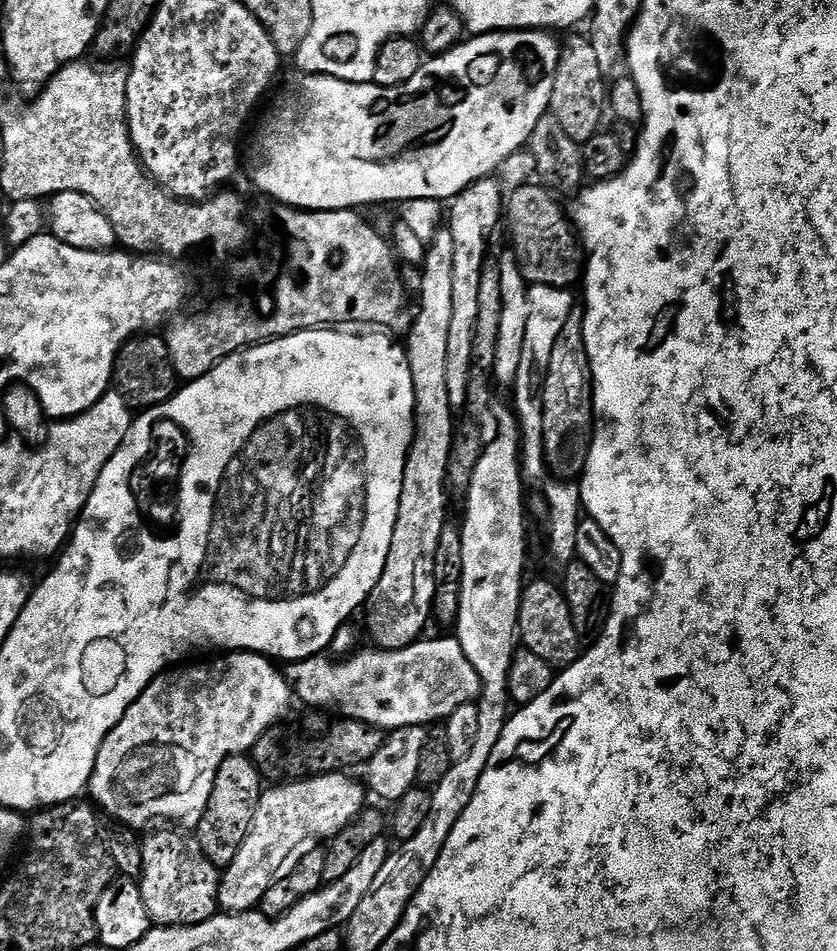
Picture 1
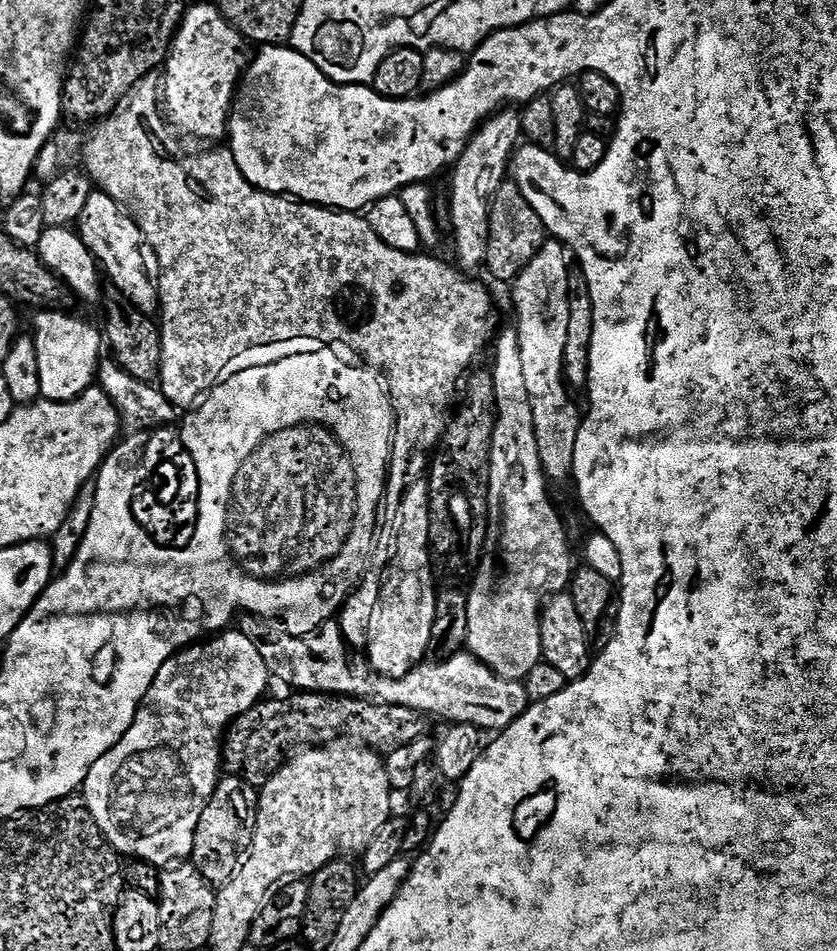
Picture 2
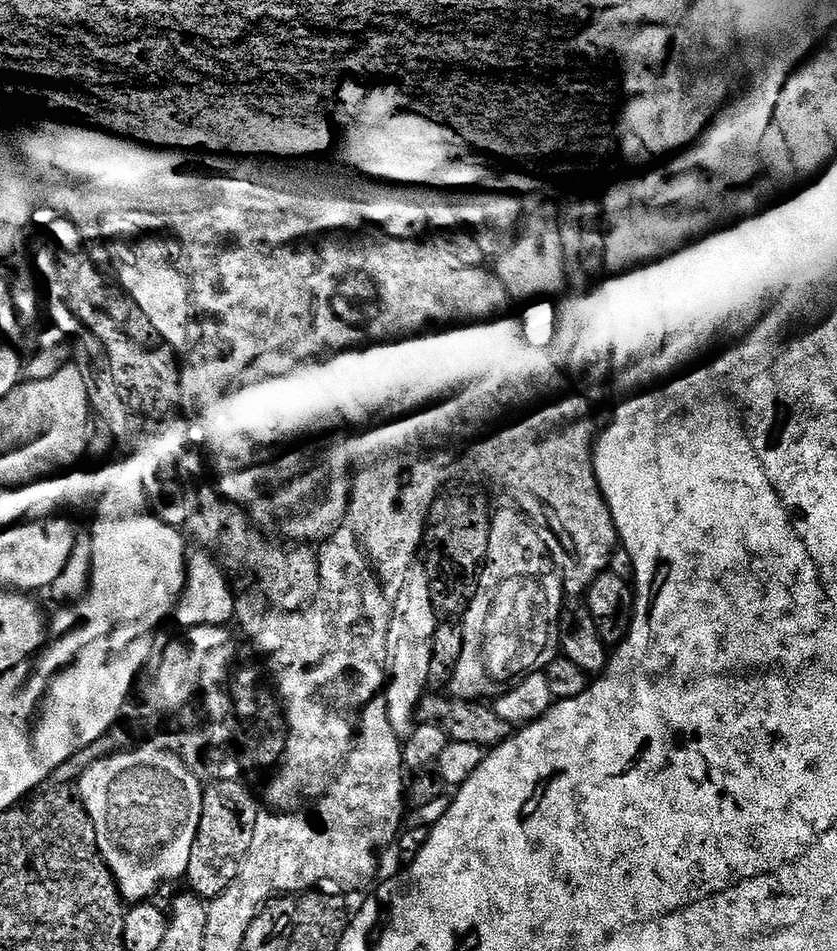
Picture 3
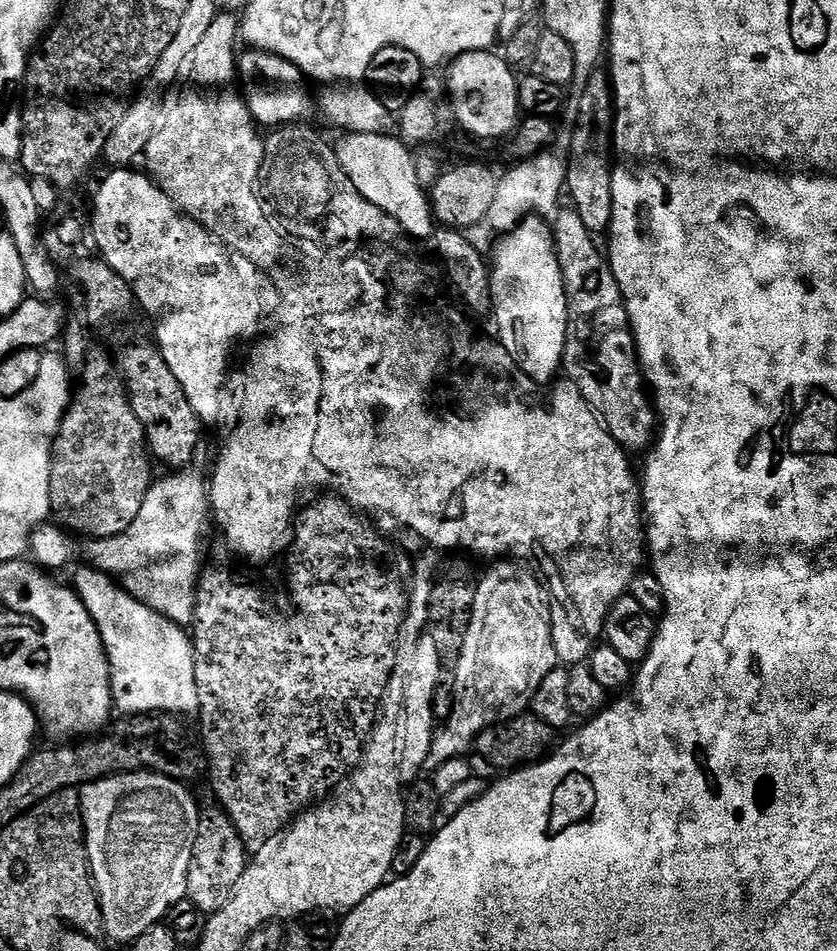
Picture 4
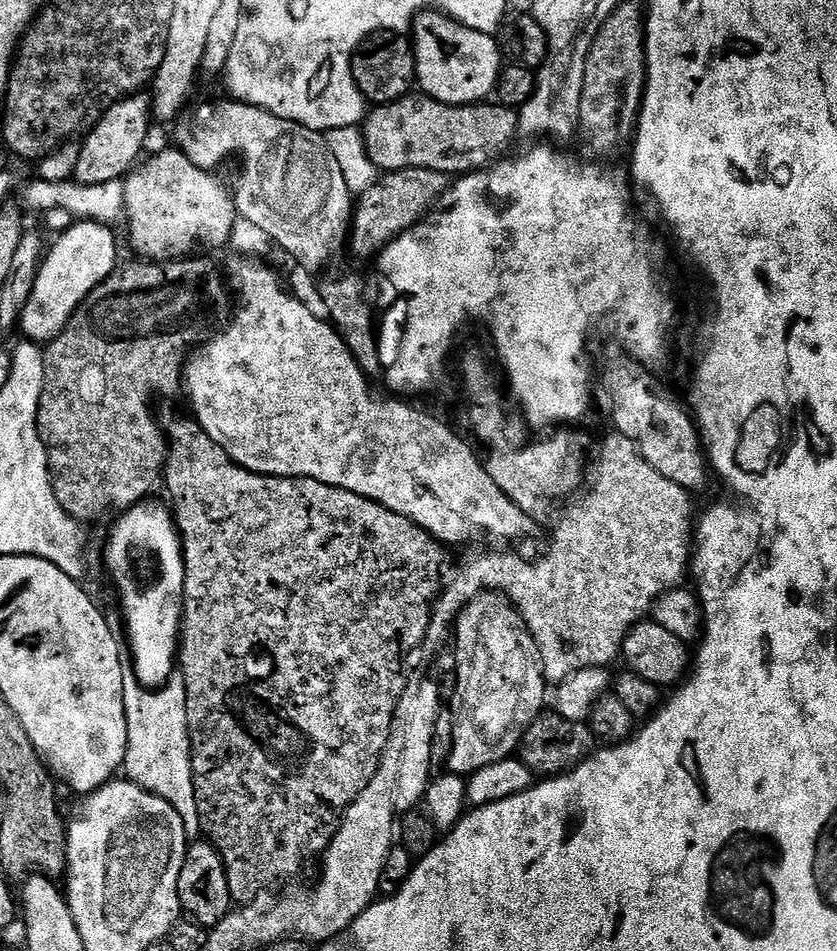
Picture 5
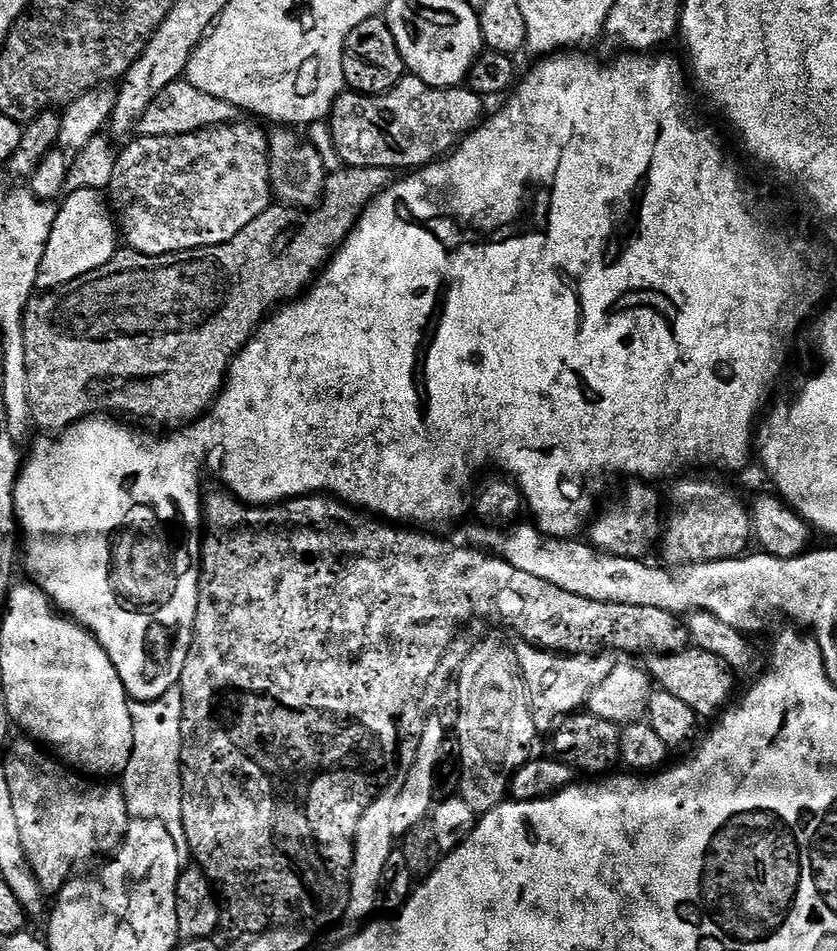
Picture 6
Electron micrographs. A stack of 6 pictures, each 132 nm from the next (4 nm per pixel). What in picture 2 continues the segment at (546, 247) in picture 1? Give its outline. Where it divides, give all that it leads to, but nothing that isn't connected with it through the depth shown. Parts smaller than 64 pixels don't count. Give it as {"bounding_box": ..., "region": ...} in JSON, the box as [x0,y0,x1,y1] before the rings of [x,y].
{"bounding_box":[486,182,546,281],"region":[[[505,182],[496,192],[491,203],[491,216],[489,217],[489,244],[486,250],[486,268],[492,271],[496,280],[515,281],[525,266],[541,255],[544,248],[546,233],[542,218],[534,214],[534,206],[526,202],[522,190],[511,182]]]}

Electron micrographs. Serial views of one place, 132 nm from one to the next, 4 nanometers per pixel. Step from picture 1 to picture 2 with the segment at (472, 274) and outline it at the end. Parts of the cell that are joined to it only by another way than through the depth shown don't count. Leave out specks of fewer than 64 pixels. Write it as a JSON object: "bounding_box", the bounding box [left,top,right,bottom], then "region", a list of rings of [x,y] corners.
{"bounding_box":[450,118,522,272],"region":[[[500,118],[489,119],[477,129],[477,133],[469,140],[462,155],[456,160],[450,174],[450,218],[456,242],[456,260],[459,267],[467,272],[474,272],[474,269],[485,265],[492,199],[506,182],[511,156],[522,136],[522,124],[519,119],[496,119]]]}

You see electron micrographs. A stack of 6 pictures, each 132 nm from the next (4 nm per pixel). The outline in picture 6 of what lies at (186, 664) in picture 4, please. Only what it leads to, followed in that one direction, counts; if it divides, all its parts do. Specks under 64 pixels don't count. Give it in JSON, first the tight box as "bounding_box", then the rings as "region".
{"bounding_box":[122,690,192,861],"region":[[[179,690],[167,692],[162,698],[150,702],[136,702],[130,710],[132,729],[134,730],[134,750],[130,754],[130,762],[122,773],[122,787],[127,802],[129,817],[135,820],[158,820],[172,831],[176,839],[179,858],[189,861],[192,852],[182,830],[182,774],[180,759],[182,758],[182,694]]]}

